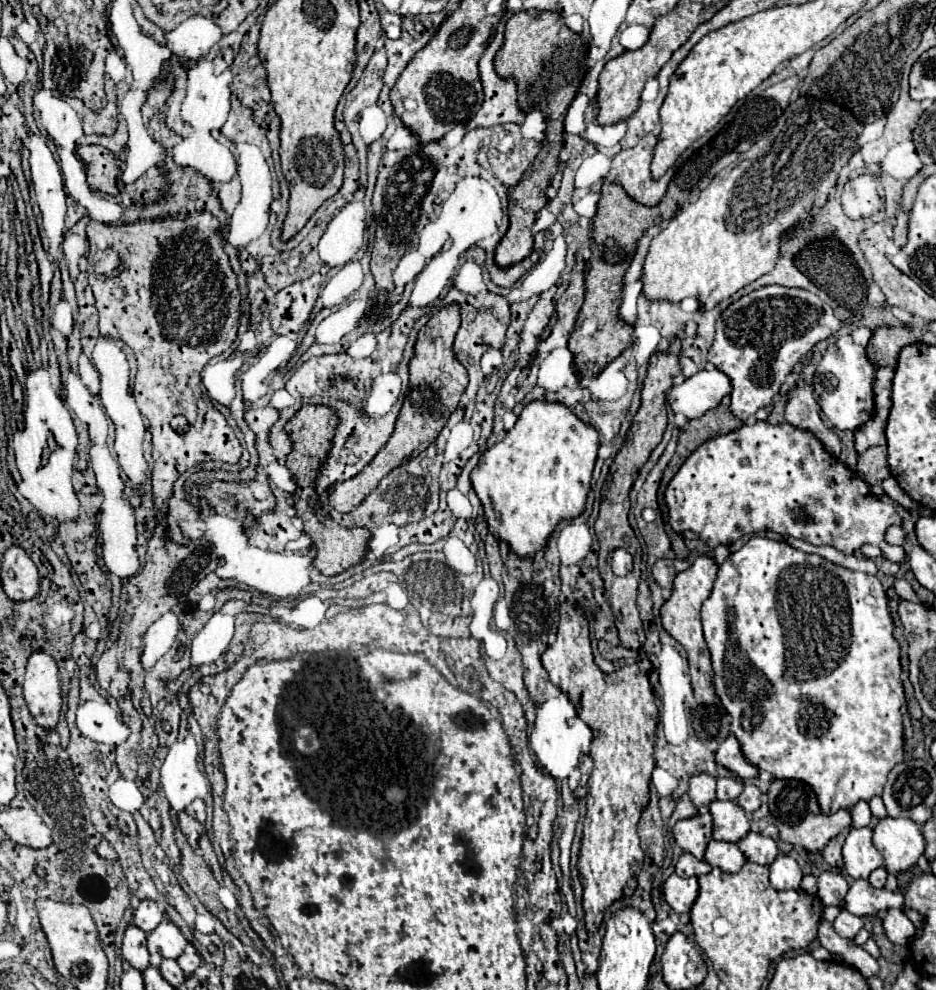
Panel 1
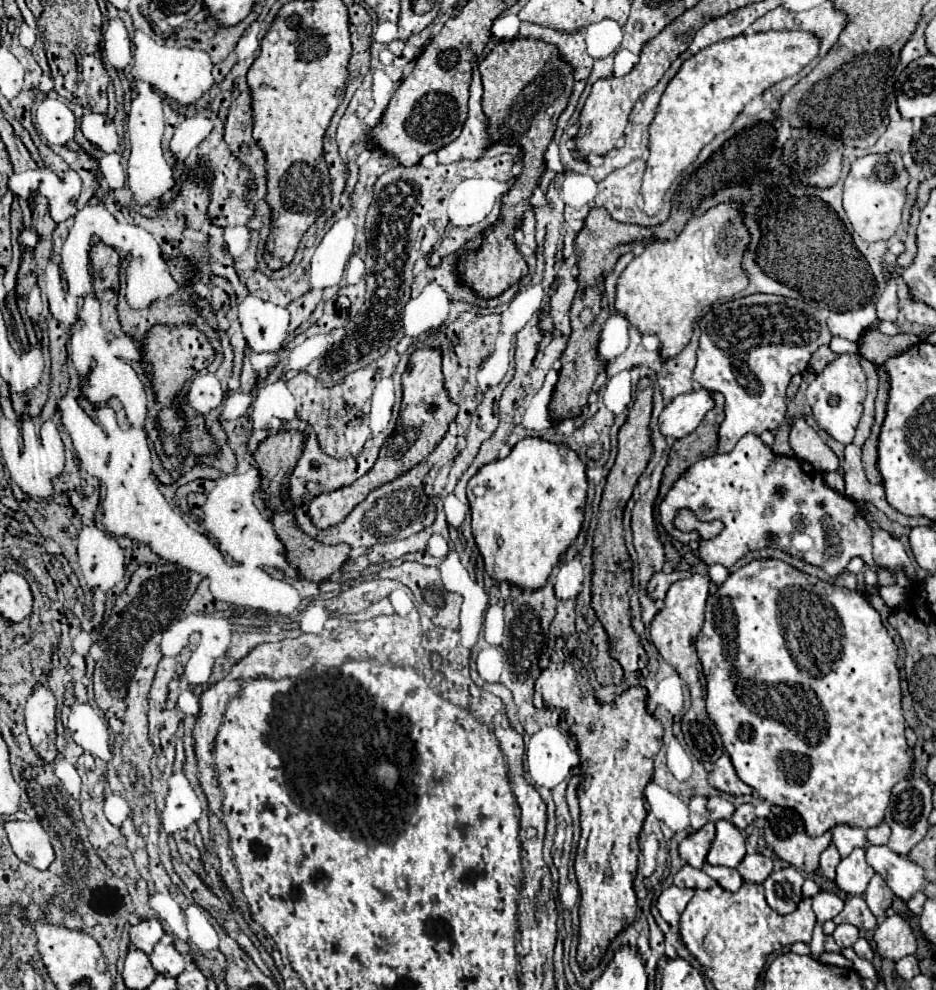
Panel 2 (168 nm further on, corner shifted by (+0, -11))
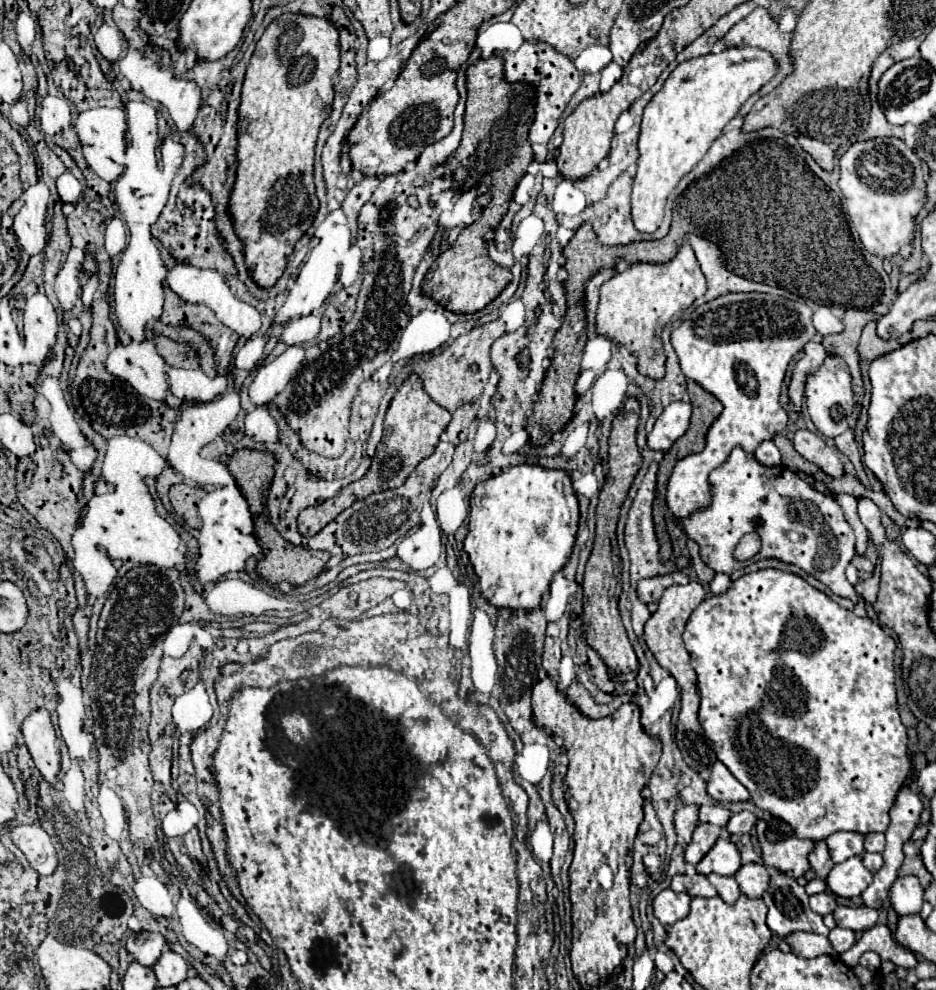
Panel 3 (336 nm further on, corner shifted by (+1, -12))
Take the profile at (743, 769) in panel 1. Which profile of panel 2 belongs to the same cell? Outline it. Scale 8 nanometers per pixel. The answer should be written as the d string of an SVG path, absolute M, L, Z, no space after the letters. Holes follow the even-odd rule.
M723 754L717 762L715 762L715 768L711 770L709 774L709 784L715 786L717 790L721 792L727 792L727 794L733 794L733 796L739 796L739 794L751 794L753 790L739 780L737 772L733 770L733 764L729 762L729 756Z

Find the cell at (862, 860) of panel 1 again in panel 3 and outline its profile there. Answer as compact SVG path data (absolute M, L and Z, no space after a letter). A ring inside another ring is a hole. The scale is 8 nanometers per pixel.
M850 857L844 863L834 865L830 871L828 879L828 889L834 891L838 897L858 897L870 883L872 883L872 873L862 865L862 857Z

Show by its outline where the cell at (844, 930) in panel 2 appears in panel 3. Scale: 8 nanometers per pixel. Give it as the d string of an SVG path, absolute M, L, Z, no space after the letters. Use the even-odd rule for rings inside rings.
M840 927L832 929L830 935L828 935L828 939L830 939L832 947L834 947L838 953L848 951L848 949L856 943L856 935L854 935L854 931L852 931L852 929L840 929Z

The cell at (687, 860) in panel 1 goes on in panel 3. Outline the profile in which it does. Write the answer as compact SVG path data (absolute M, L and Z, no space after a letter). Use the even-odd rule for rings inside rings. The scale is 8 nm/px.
M694 873L694 875L676 875L672 879L672 885L670 885L676 893L688 893L690 897L716 897L716 889L710 885L710 881L700 875L700 873Z

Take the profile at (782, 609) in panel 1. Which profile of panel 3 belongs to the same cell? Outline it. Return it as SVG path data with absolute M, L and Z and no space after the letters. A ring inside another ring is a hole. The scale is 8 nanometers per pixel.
M762 569L756 573L742 575L738 581L732 583L732 587L726 593L704 599L694 609L694 613L686 623L684 647L690 653L692 667L698 675L700 725L706 737L712 741L716 757L748 789L752 801L760 809L770 811L778 819L784 819L796 831L796 837L812 841L820 841L836 831L854 831L862 835L872 831L886 831L890 823L888 811L892 809L896 793L900 791L904 779L910 773L910 757L908 757L908 735L906 727L900 721L896 701L896 671L894 671L896 643L882 631L880 625L872 623L868 617L860 619L852 611L846 611L830 597L810 587L798 575L780 569Z

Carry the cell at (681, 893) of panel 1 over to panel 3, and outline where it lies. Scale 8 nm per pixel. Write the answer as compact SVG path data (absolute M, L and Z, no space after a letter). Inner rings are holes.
M664 889L654 897L654 915L662 925L672 925L690 913L690 895Z

